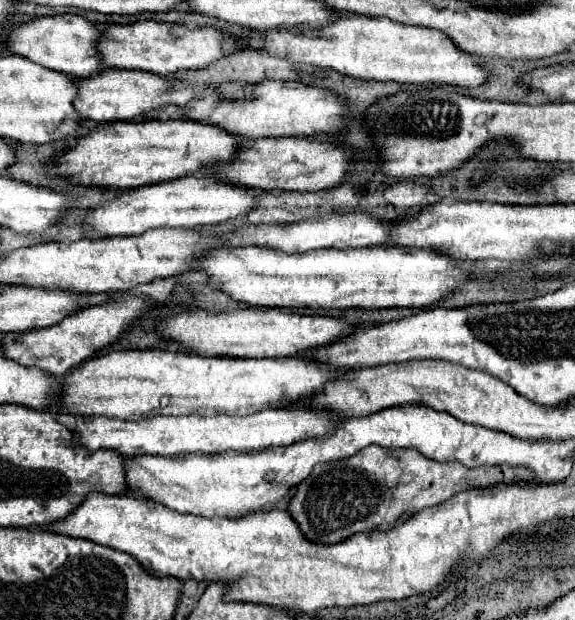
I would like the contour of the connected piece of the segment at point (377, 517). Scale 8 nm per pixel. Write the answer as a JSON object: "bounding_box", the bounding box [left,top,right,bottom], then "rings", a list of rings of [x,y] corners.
{"bounding_box":[287,446,531,544],"rings":[[[367,446],[351,458],[319,464],[313,468],[307,480],[297,486],[297,494],[289,502],[287,512],[301,528],[303,536],[311,544],[339,544],[357,532],[371,532],[371,530],[385,530],[393,528],[401,520],[411,518],[423,508],[439,506],[457,492],[471,490],[471,488],[485,488],[499,482],[513,482],[513,480],[531,480],[531,472],[527,468],[513,468],[513,466],[479,466],[467,468],[459,462],[435,462],[419,454],[417,450],[383,450],[381,446]]]}

